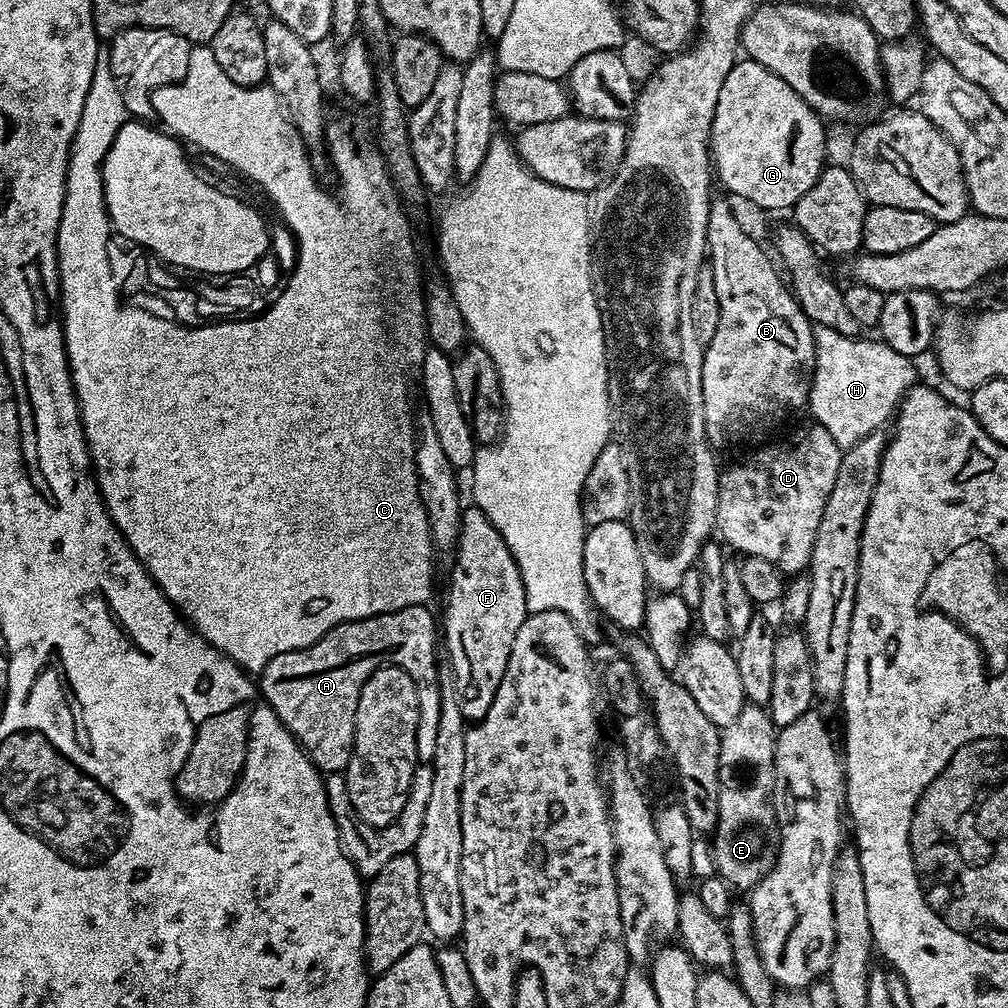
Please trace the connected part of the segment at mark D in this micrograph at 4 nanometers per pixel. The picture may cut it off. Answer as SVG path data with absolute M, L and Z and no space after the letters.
M807 423L785 440L764 444L745 460L725 467L718 482L715 531L718 536L720 532L719 539L744 556L766 558L785 574L803 573L811 565L814 534L818 534L826 498L834 490L842 455L838 442L821 424Z

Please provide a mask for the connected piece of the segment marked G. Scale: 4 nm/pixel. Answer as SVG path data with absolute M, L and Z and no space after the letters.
M747 58L741 59L730 70L730 74L726 74L726 82L722 82L722 94L718 94L718 106L714 110L714 122L712 123L712 134L710 137L710 160L714 165L714 176L717 181L724 183L724 188L728 192L733 192L740 200L749 200L752 204L757 204L760 208L785 208L791 209L798 202L798 198L802 198L802 194L806 194L806 190L810 190L810 186L814 186L814 182L818 182L821 172L826 167L824 161L824 128L821 117L816 115L816 111L806 103L792 87L782 78L778 78L770 70L766 70L758 62Z

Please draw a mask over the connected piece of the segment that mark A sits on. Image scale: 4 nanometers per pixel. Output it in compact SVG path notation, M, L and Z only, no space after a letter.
M415 604L361 620L348 620L331 628L308 648L278 654L278 658L271 660L259 673L260 695L321 773L340 774L345 771L355 742L355 711L360 691L367 679L384 665L404 668L417 684L421 700L417 758L420 762L431 762L434 758L442 702L436 660L438 620L432 617L430 609Z

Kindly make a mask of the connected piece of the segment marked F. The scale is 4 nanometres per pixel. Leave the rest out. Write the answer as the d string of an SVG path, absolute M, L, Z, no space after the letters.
M469 506L461 511L455 556L444 620L442 616L442 640L448 643L447 659L456 679L458 706L462 706L465 721L475 722L490 710L510 658L510 646L514 646L514 634L530 613L514 554L481 508Z

